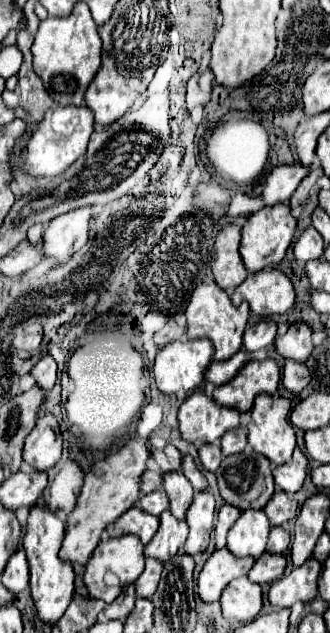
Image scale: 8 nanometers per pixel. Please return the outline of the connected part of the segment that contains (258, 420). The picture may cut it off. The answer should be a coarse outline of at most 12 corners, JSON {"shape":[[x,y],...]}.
{"shape":[[259,394],[249,444],[275,466],[289,462],[291,400]]}

